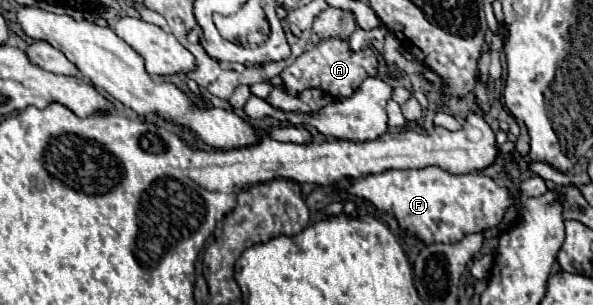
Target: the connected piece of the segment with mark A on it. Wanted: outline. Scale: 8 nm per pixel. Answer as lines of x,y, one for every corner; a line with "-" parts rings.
330,39
330,41
318,43
316,47
308,49
304,55
300,55
288,69
284,69
284,73
280,77
284,79
286,91
292,95
302,89
308,89
308,87
318,87
334,97
350,97
366,77
376,77
376,75
378,75
378,61
376,61
376,55
372,49
352,53
348,49
348,41

